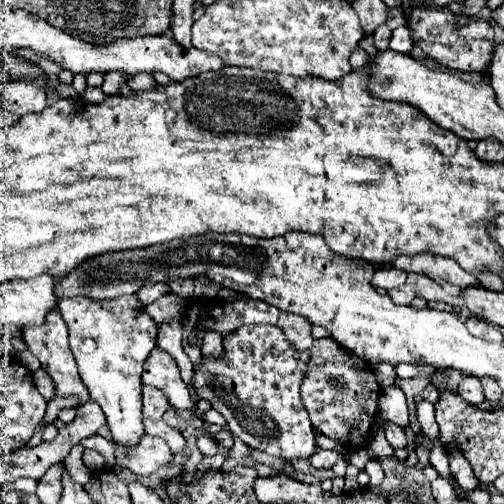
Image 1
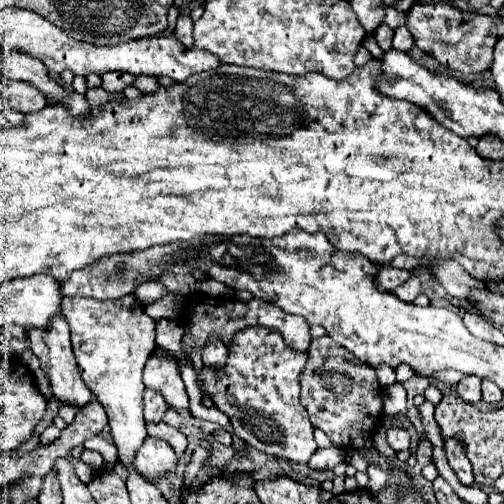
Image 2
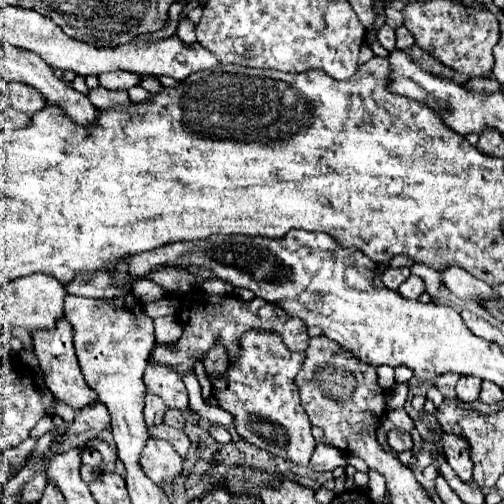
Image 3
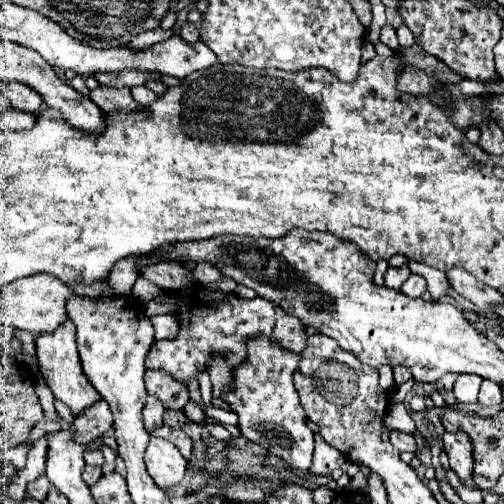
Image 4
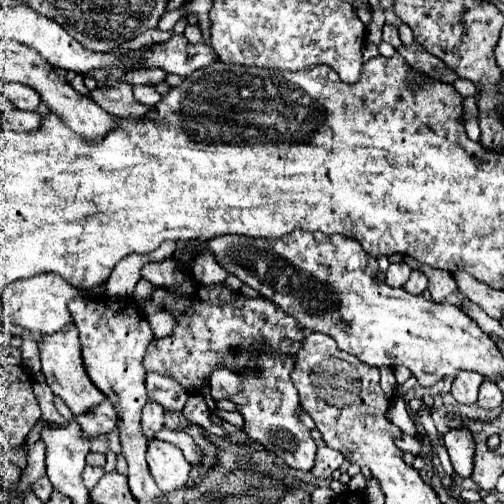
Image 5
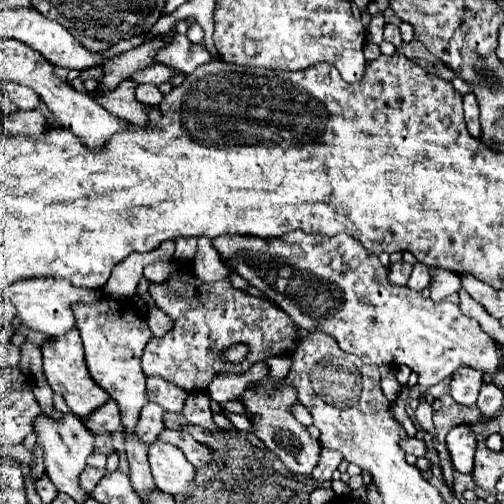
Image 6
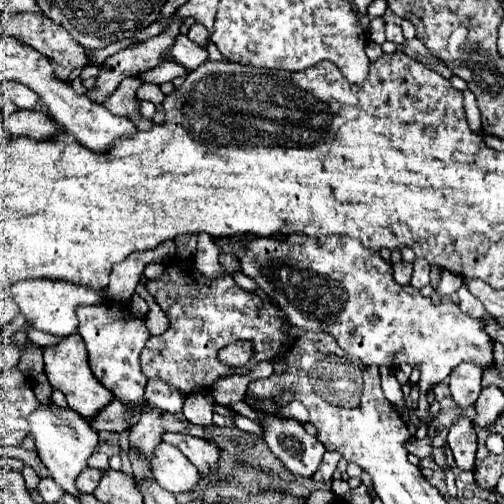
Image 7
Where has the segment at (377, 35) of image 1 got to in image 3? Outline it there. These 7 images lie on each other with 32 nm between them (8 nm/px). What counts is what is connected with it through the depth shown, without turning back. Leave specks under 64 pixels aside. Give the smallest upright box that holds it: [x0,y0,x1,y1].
[378,24,396,50]

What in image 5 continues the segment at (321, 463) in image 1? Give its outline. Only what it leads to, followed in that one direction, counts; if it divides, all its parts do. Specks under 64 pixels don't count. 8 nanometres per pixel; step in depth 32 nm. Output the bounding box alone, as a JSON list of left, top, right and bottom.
[311,429,344,480]

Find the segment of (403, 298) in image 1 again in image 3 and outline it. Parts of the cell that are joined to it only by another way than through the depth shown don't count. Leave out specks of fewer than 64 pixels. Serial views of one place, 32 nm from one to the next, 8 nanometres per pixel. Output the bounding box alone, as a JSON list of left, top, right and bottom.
[398,276,424,300]

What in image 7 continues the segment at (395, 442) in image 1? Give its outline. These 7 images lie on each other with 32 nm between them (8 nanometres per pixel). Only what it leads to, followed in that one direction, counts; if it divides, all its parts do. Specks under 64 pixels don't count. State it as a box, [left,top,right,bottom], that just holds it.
[406,436,434,458]

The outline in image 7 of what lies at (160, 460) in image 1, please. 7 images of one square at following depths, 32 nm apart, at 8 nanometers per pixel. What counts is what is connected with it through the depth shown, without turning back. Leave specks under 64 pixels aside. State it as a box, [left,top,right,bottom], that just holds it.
[152,442,202,496]

